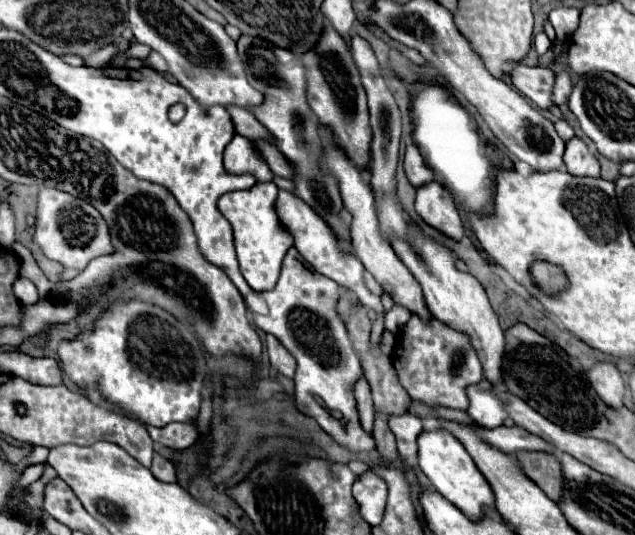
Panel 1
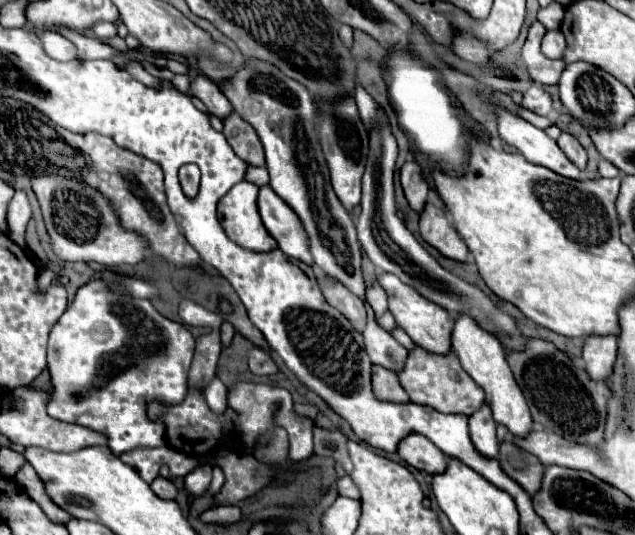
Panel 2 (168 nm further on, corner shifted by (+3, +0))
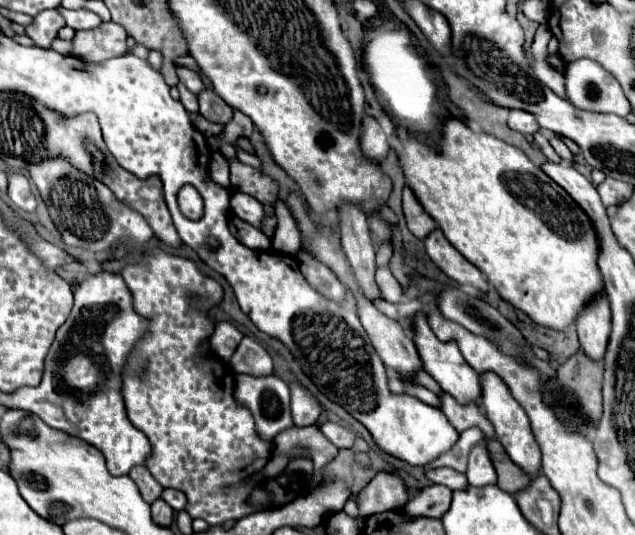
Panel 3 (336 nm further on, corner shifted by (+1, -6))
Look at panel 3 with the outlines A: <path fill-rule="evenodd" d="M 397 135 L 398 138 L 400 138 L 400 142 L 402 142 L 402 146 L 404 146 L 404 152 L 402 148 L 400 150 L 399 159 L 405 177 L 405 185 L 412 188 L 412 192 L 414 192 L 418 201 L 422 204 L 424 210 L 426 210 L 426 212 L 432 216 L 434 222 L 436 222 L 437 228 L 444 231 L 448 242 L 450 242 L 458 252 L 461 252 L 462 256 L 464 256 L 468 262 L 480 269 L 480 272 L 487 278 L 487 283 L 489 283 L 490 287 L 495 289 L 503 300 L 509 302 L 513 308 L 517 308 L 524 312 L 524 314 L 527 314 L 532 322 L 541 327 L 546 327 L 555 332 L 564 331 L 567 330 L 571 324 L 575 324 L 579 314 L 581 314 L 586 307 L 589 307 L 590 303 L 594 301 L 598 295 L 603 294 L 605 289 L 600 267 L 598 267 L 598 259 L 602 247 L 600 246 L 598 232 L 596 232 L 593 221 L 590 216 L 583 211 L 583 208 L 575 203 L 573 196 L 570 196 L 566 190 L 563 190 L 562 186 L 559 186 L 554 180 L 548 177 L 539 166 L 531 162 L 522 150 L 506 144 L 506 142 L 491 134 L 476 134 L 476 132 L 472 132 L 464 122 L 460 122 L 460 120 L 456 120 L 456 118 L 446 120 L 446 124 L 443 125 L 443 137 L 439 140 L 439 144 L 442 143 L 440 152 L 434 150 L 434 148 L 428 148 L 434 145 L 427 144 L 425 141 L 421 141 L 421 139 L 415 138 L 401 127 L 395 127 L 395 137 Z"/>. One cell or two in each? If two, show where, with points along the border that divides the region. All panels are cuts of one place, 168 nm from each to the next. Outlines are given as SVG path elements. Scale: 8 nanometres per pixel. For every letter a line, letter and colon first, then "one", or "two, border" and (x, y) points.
A: one

